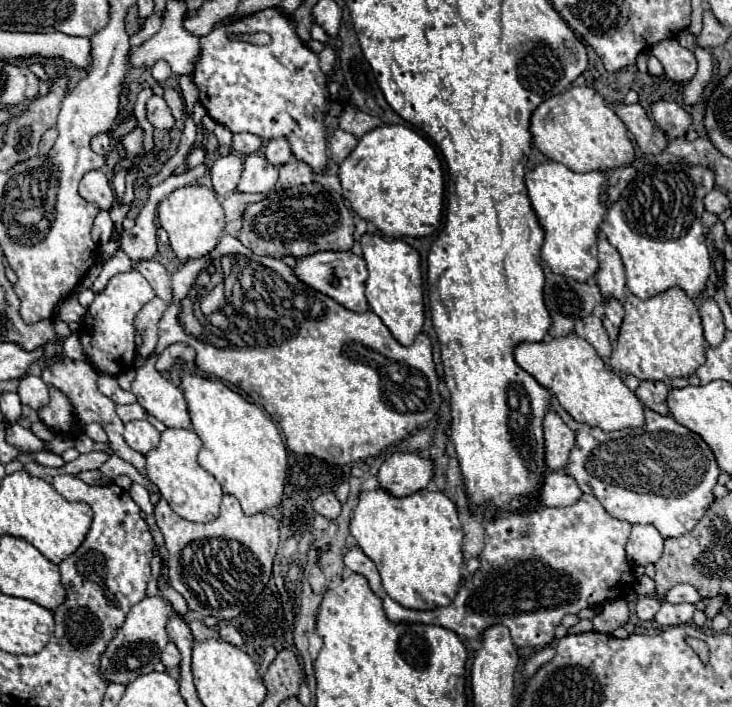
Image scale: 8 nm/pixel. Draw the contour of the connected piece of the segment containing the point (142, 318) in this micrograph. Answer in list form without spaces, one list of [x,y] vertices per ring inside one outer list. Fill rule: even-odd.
[[[154,298],[148,304],[144,304],[142,310],[136,314],[134,326],[136,326],[136,332],[144,340],[142,346],[138,348],[138,354],[142,358],[148,358],[154,352],[154,348],[156,348],[156,342],[158,342],[158,320],[162,318],[166,308],[168,308],[168,304],[164,300]]]

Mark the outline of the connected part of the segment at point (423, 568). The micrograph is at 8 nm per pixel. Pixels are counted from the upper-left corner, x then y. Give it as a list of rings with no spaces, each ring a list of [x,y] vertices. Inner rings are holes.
[[[380,488],[362,492],[350,534],[378,566],[386,594],[398,604],[410,610],[434,610],[454,600],[462,580],[462,530],[454,502],[442,492],[420,490],[406,498],[394,498]]]

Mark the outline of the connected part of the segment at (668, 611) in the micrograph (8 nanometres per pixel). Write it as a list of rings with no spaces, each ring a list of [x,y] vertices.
[[[662,602],[658,614],[654,616],[654,620],[660,626],[678,626],[678,624],[690,624],[692,622],[692,614],[694,614],[694,606],[692,604],[670,604],[670,602]]]

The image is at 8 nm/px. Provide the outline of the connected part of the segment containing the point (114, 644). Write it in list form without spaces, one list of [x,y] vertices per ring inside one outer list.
[[[160,596],[144,598],[142,602],[138,602],[136,606],[130,608],[122,628],[112,638],[112,642],[108,644],[106,652],[100,658],[100,670],[102,670],[102,678],[106,678],[106,684],[128,686],[138,676],[154,670],[154,666],[160,662],[160,652],[168,644],[168,634],[166,634],[164,626],[168,622],[170,610],[172,610],[170,604]]]

